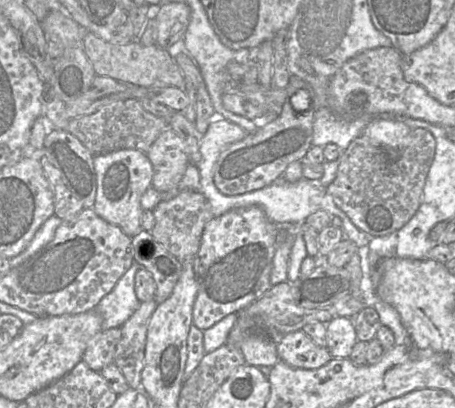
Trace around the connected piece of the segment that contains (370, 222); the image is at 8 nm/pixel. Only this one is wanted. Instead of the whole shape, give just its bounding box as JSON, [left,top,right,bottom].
[326,128,436,237]

